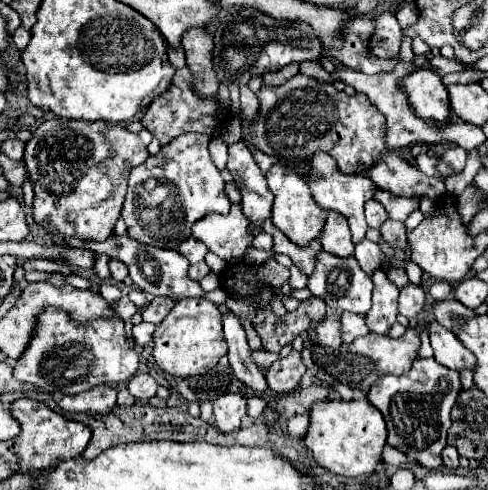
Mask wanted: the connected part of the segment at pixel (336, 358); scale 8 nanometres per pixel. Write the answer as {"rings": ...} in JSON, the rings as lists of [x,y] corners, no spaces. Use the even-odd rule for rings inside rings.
{"rings":[[[406,329],[406,333],[402,337],[386,337],[386,335],[376,335],[370,333],[366,337],[356,339],[354,343],[346,345],[342,343],[338,349],[324,349],[324,347],[316,347],[314,351],[314,361],[316,365],[324,367],[336,381],[358,389],[358,391],[368,391],[376,379],[380,379],[382,375],[402,375],[410,369],[412,361],[416,359],[420,347],[420,337],[416,329]]]}

